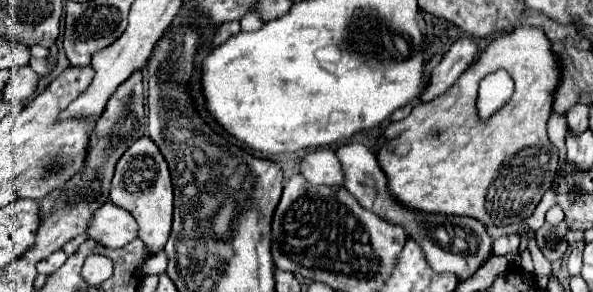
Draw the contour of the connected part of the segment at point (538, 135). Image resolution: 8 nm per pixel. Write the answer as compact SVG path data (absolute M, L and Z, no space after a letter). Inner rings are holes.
M520 25L510 33L504 33L488 43L484 51L476 57L458 81L438 99L430 103L418 103L412 113L384 131L384 147L378 149L378 161L388 175L390 193L408 207L426 211L426 213L444 213L444 215L468 215L484 225L506 227L528 219L542 195L552 187L554 175L558 171L558 149L550 143L546 135L546 123L552 113L554 93L558 89L562 75L562 65L552 51L552 45L546 33L534 25ZM498 69L506 69L514 79L514 93L508 103L498 109L492 117L482 121L478 117L476 99L478 83Z

